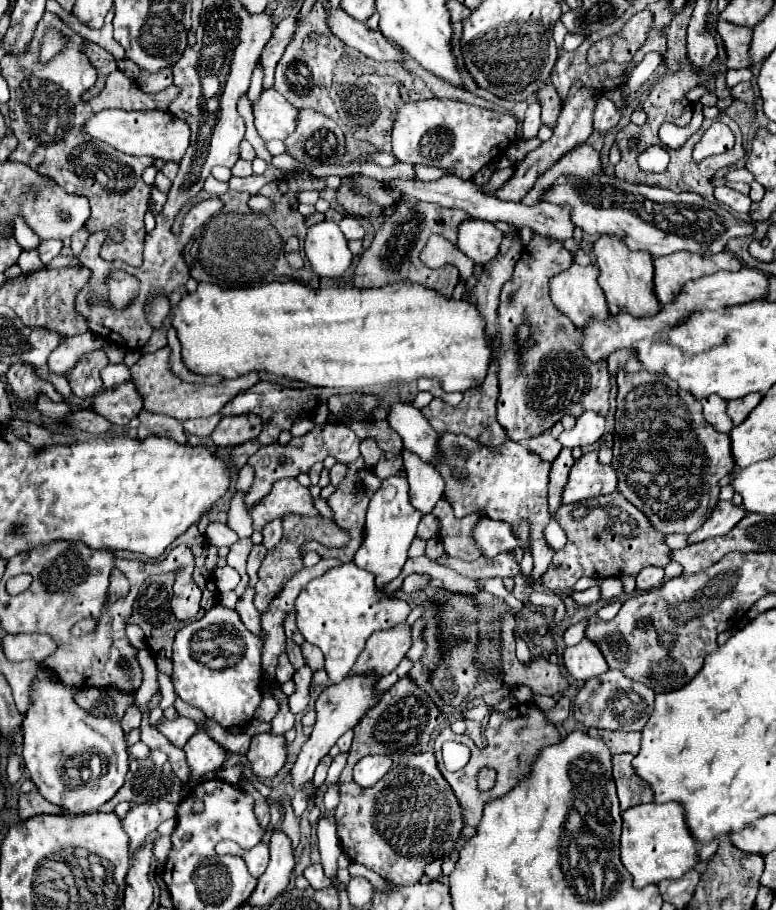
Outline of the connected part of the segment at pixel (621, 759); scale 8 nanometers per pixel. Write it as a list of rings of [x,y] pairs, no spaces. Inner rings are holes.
[[[629,753],[613,757],[613,779],[617,785],[617,797],[623,811],[639,803],[653,801],[653,791],[649,789],[649,785],[645,785],[645,781],[641,781],[641,777],[637,777],[631,765],[633,757],[635,755]]]

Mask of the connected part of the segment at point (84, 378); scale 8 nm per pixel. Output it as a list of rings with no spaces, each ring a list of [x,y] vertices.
[[[91,351],[79,359],[79,363],[69,371],[67,381],[73,393],[81,399],[93,397],[103,389],[101,371],[109,365],[105,351]]]

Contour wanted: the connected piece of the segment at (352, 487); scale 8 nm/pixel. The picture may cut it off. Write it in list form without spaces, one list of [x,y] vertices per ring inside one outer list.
[[[363,457],[357,459],[355,463],[349,465],[349,473],[347,477],[343,479],[343,483],[337,487],[337,491],[327,499],[329,507],[335,511],[335,523],[349,533],[349,543],[345,547],[327,547],[327,545],[321,545],[321,543],[307,543],[301,551],[307,553],[307,551],[317,551],[321,557],[335,557],[343,563],[349,563],[355,555],[355,551],[359,549],[361,545],[361,531],[363,531],[363,525],[365,525],[365,513],[367,513],[367,505],[369,505],[369,499],[371,495],[381,487],[381,479],[377,479],[373,475],[371,469],[365,469],[363,465]]]

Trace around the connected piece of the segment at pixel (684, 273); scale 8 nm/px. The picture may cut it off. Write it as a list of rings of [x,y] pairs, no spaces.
[[[673,253],[655,259],[655,295],[665,305],[671,303],[687,281],[695,281],[717,271],[739,271],[739,259],[729,253],[697,255],[697,253]]]

